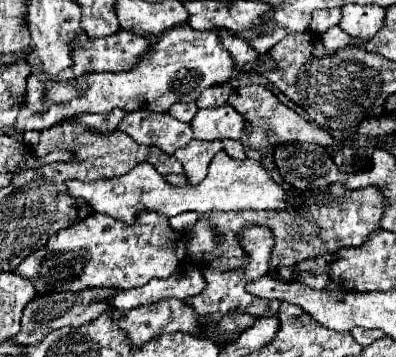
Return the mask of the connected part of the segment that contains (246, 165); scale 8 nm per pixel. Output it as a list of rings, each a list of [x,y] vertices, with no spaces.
[[[224,150],[216,154],[208,166],[208,176],[188,188],[172,186],[156,172],[156,168],[148,162],[138,164],[128,174],[110,178],[110,180],[96,180],[96,182],[82,182],[82,180],[66,180],[66,192],[72,198],[80,198],[90,204],[94,212],[108,214],[124,224],[134,224],[142,212],[158,212],[164,216],[176,216],[182,212],[208,212],[208,210],[222,210],[222,212],[242,212],[242,210],[298,210],[310,206],[324,206],[334,202],[334,198],[326,190],[308,188],[308,190],[284,190],[276,184],[266,168],[256,160],[236,160],[230,158]]]

